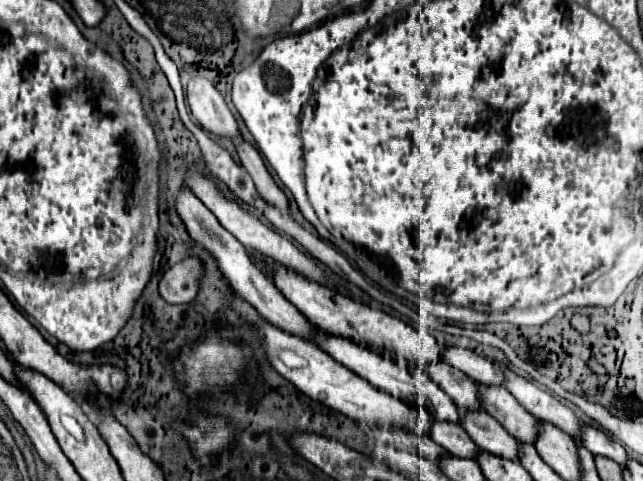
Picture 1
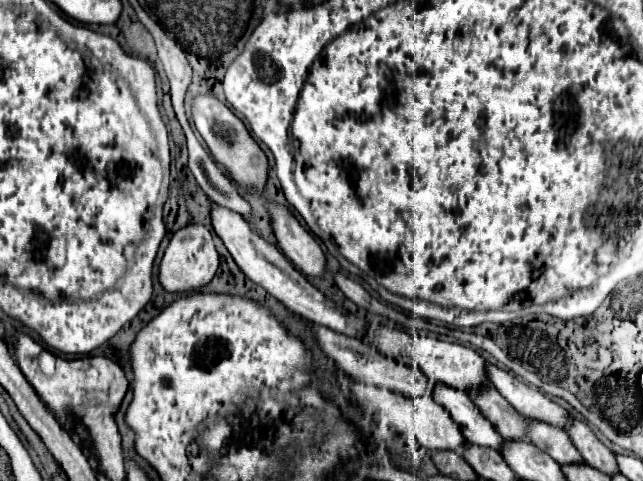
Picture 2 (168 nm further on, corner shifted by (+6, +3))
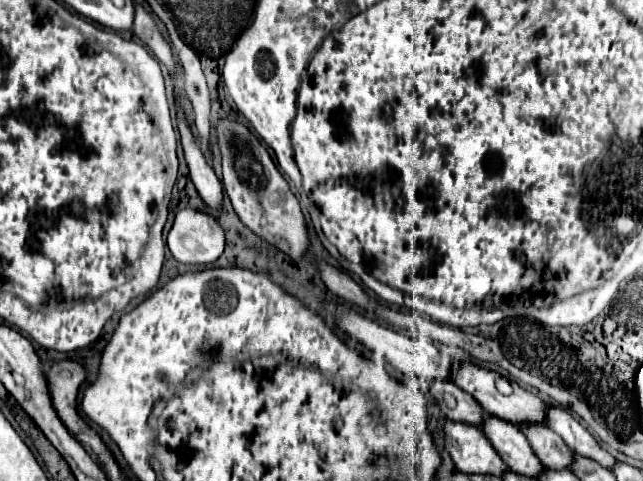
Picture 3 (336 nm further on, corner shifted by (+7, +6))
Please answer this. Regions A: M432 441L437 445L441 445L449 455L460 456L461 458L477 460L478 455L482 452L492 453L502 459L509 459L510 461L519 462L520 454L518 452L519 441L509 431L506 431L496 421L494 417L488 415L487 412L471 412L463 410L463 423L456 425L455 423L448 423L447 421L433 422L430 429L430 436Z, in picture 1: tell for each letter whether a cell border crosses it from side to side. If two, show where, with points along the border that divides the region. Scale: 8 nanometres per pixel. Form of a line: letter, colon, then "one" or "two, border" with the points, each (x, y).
A: two, border (462, 426), (469, 437), (483, 451)

